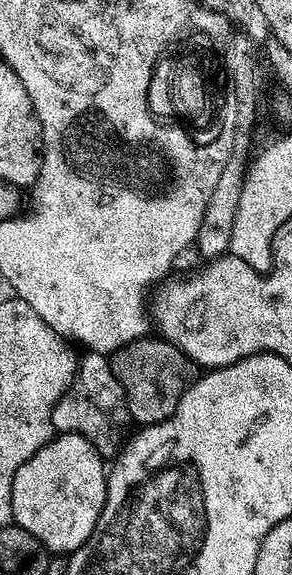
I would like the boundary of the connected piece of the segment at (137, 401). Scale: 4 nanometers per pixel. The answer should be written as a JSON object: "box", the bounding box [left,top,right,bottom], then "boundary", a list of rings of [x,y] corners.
{"box":[114,334,198,426],"boundary":[[[152,334],[142,336],[139,340],[127,344],[126,347],[119,348],[114,353],[114,360],[116,360],[114,375],[117,382],[124,388],[124,395],[128,398],[129,415],[133,421],[137,420],[137,425],[140,426],[160,424],[170,419],[178,410],[179,400],[184,392],[191,387],[198,376],[198,366],[187,354],[178,350],[178,346],[174,346],[169,340],[157,338]]]}

